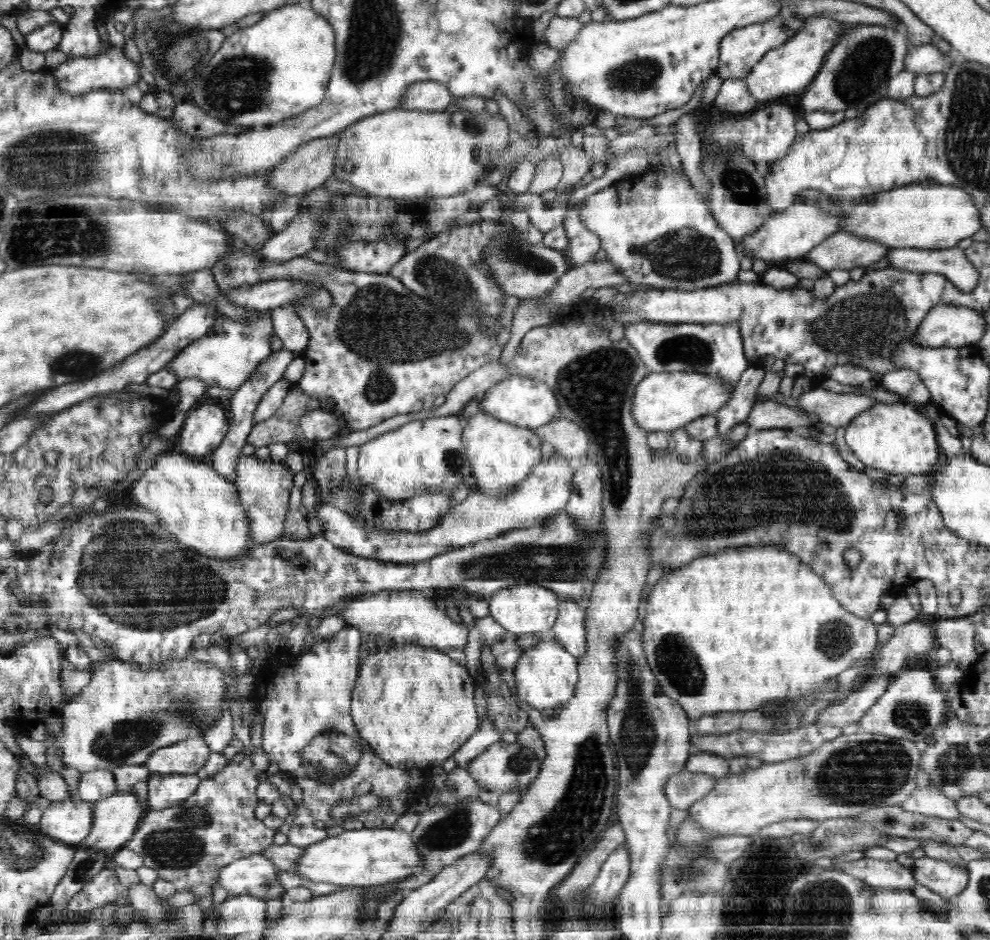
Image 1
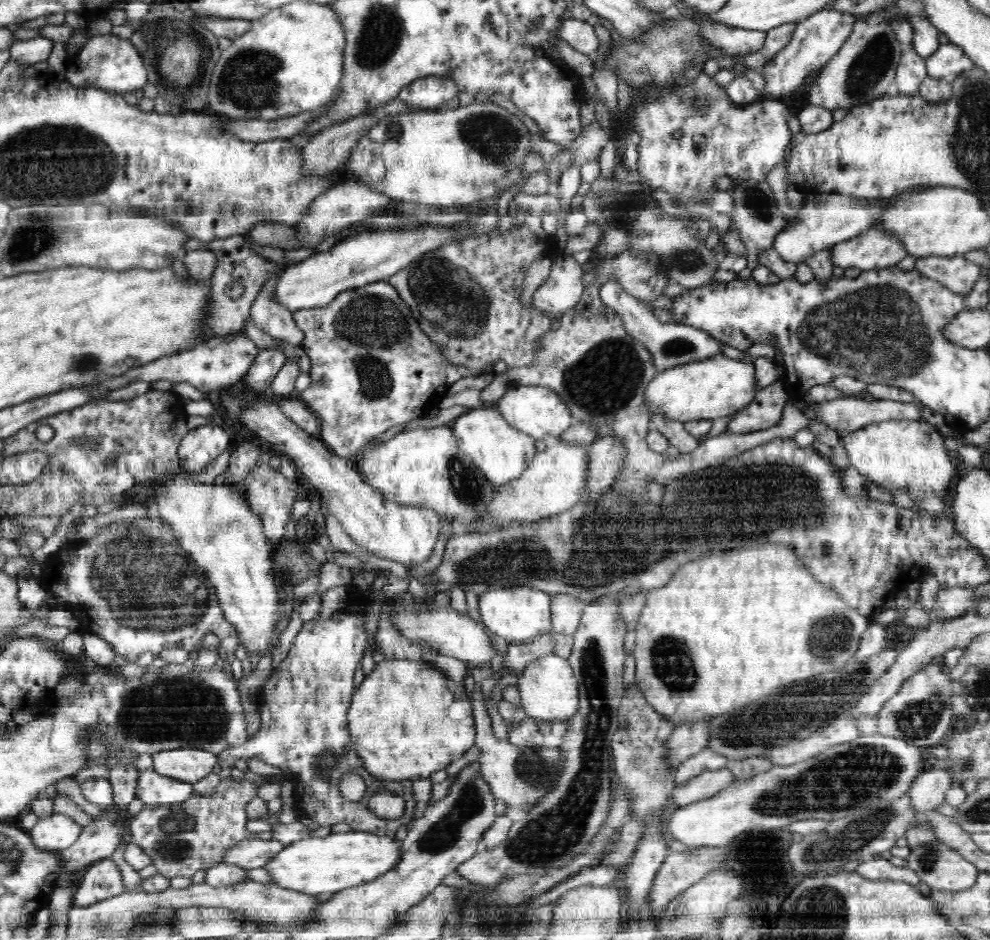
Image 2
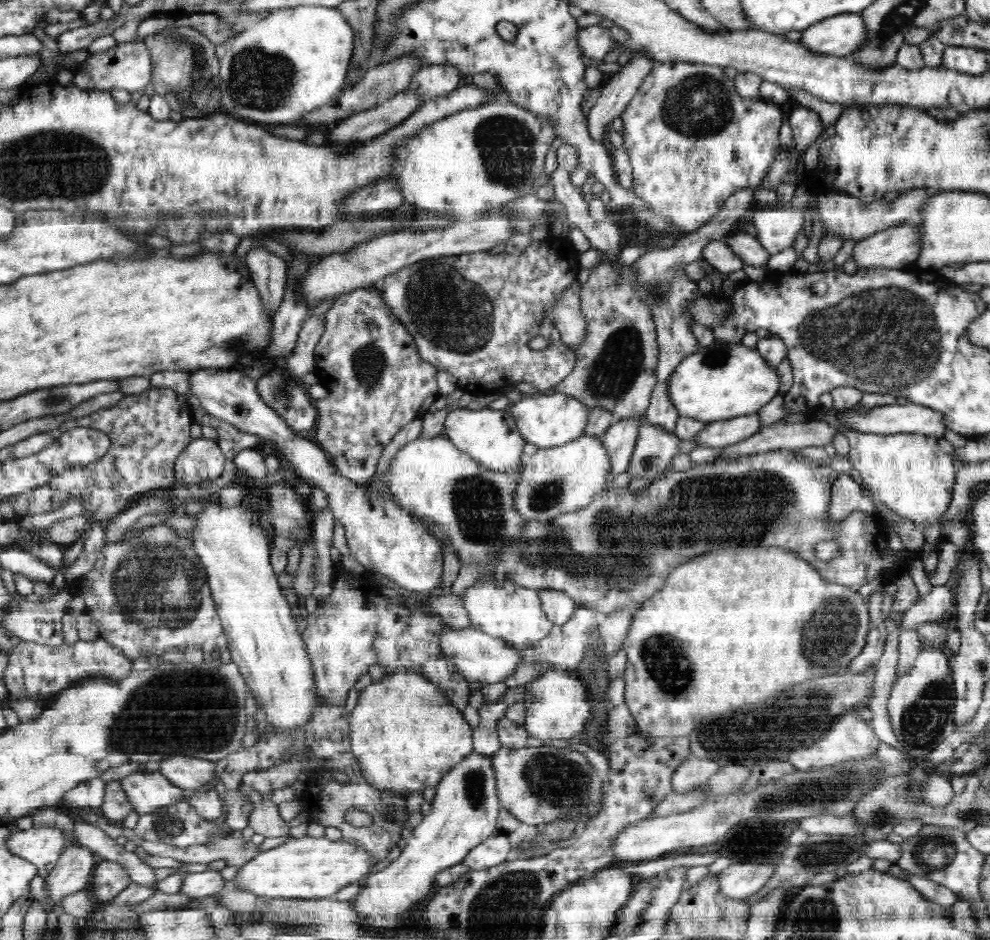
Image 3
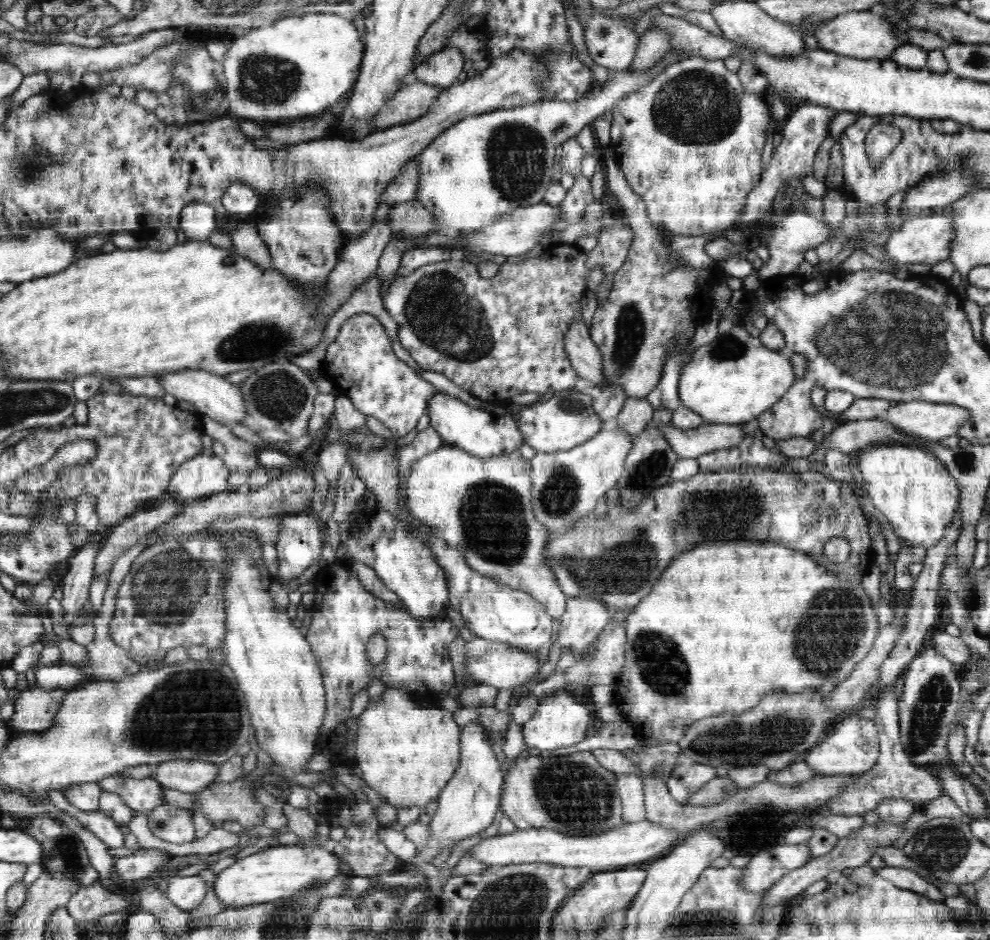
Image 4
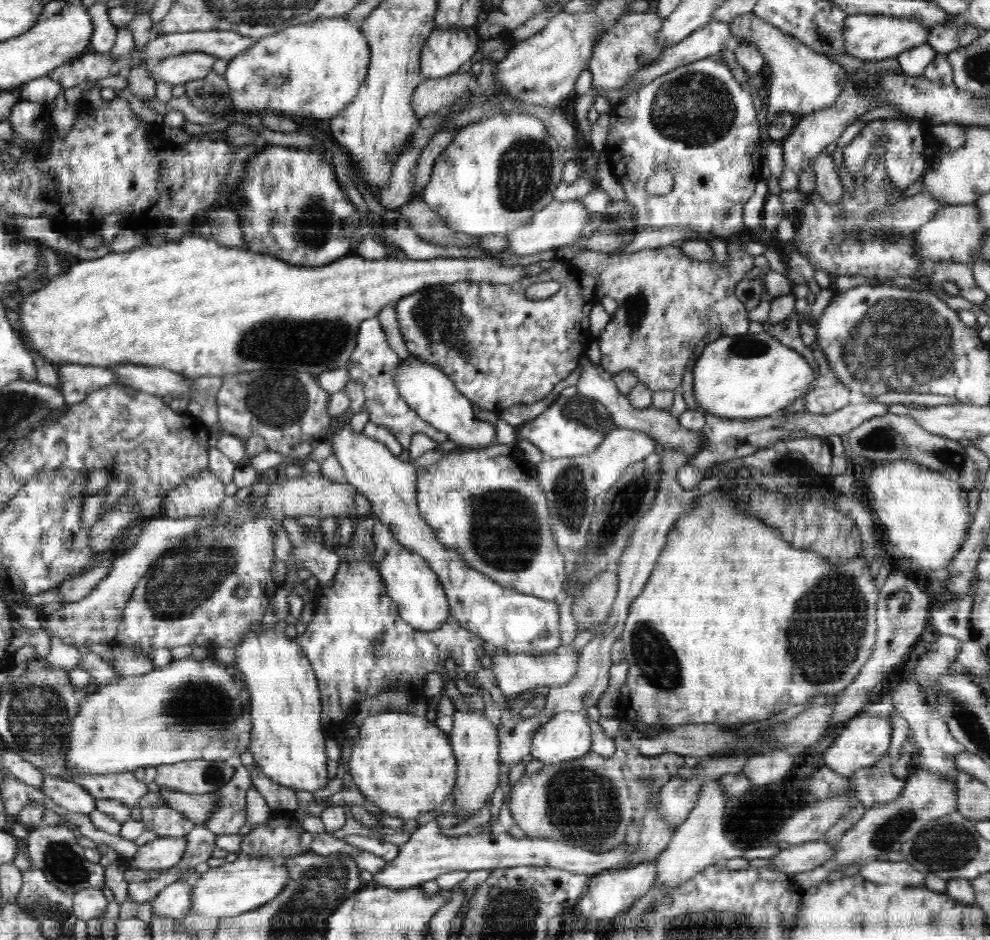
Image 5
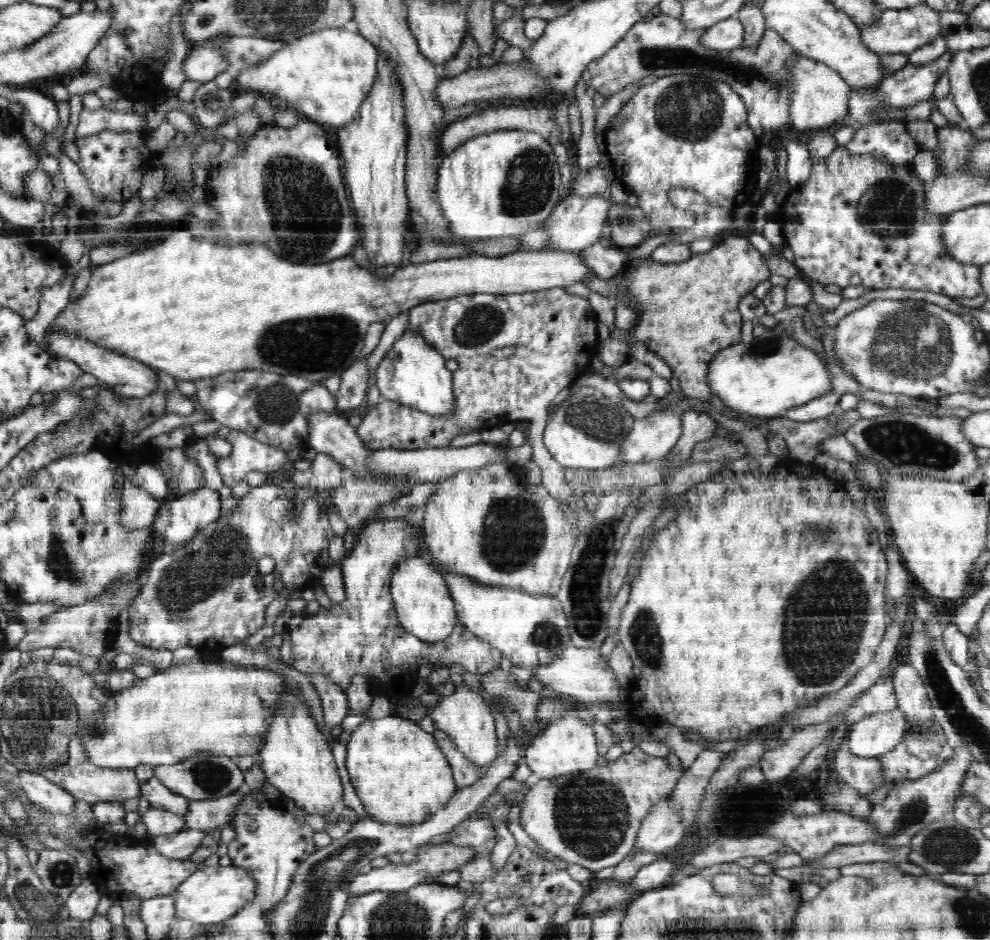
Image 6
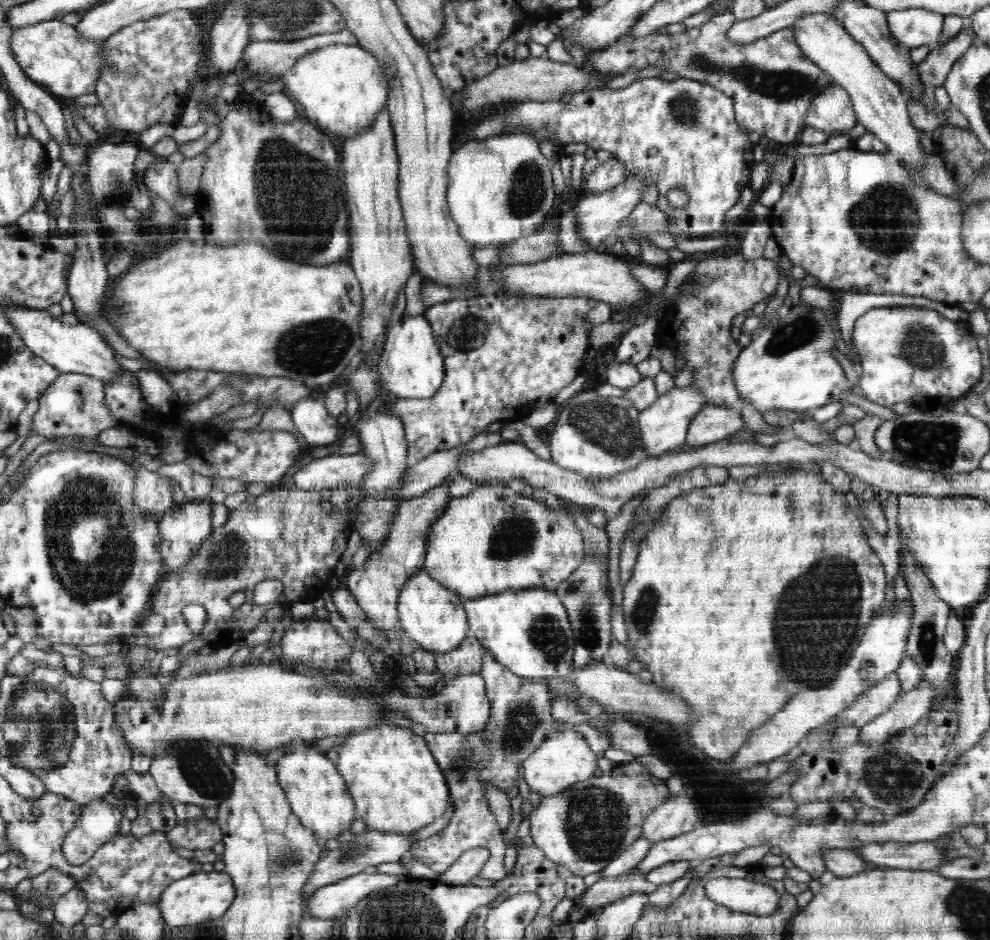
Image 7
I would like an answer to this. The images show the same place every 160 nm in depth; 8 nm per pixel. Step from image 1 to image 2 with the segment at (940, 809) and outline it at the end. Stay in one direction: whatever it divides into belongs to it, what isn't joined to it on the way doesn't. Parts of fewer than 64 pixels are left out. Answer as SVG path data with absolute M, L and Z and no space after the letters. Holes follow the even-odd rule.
M928 768L911 784L910 803L916 812L934 811L946 802L944 796L952 785L952 773L948 769Z

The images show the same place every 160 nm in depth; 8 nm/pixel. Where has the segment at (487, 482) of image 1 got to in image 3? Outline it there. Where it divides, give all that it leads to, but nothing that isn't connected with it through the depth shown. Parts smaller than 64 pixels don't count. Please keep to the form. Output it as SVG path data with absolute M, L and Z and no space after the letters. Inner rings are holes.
M486 406L482 410L469 410L466 407L451 410L444 421L444 436L450 439L456 448L470 455L483 468L494 472L520 472L524 468L525 457L522 450L527 443L516 426L509 408L493 410Z

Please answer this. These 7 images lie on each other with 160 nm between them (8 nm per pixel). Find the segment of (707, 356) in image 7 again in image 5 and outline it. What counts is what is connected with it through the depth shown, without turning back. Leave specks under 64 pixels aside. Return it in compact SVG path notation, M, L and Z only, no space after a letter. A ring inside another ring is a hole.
M737 236L725 240L727 261L722 264L714 258L707 261L690 258L679 249L678 244L642 248L638 252L622 253L618 256L585 249L571 261L575 268L595 278L597 301L608 296L618 303L617 311L610 318L604 332L596 339L601 352L601 365L608 372L614 374L618 371L634 370L638 382L645 384L652 392L674 391L680 387L686 368L694 356L695 347L710 332L719 330L719 338L748 333L751 320L744 305L734 298L734 288L738 282L744 280L746 272L754 268L754 256L740 247Z

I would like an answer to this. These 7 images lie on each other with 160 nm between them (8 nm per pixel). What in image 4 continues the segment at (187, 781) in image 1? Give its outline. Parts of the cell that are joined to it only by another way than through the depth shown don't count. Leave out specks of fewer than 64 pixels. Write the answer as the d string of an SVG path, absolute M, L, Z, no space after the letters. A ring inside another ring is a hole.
M118 774L107 776L97 783L103 792L112 792L121 796L122 800L136 813L146 813L164 803L162 799L164 786L161 786L156 778L136 780Z

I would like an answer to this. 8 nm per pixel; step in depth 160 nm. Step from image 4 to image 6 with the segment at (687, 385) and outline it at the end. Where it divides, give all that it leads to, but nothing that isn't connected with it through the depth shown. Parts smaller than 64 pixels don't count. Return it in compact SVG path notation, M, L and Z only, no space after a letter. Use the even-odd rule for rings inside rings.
M768 328L751 342L738 343L718 352L710 360L708 383L718 403L753 417L774 418L832 391L824 359L814 350L798 344L786 330Z

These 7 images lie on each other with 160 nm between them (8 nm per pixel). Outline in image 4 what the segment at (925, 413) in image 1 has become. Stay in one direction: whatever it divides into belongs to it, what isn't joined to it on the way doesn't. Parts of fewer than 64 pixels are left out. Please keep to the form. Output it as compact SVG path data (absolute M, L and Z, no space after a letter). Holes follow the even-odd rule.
M882 444L864 448L859 451L856 459L872 504L888 518L898 539L906 541L909 547L922 547L927 552L934 549L943 540L944 530L950 526L954 512L959 510L960 505L960 488L950 476L947 466L931 452L928 454L921 448L904 444Z

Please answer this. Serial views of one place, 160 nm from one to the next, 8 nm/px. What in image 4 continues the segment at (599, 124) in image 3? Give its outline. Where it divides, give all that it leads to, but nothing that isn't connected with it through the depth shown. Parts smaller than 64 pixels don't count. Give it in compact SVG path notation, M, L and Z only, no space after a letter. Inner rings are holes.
M660 27L647 30L638 40L634 62L626 72L650 70L668 51L670 51L670 33Z

